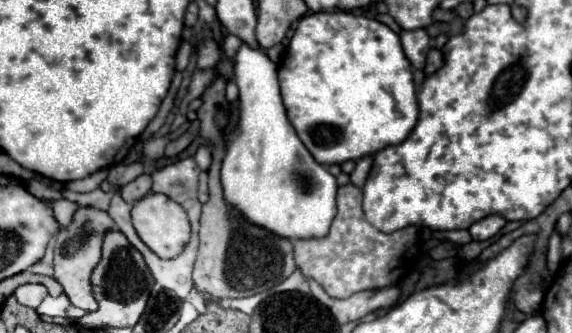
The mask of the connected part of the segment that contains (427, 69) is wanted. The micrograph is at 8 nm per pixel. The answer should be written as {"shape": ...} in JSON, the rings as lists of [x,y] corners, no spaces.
{"shape":[[[432,48],[432,50],[428,52],[428,60],[426,60],[426,66],[424,66],[424,74],[430,76],[430,74],[434,74],[440,66],[442,66],[442,52],[436,50],[436,48]]]}

